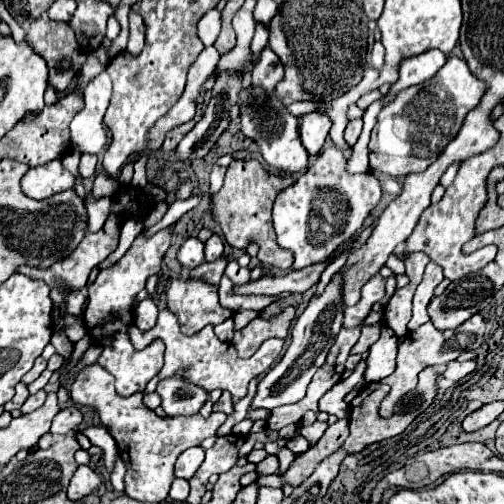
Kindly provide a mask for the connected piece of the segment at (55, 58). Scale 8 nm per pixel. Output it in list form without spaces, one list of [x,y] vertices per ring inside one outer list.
[[[42,14],[38,20],[32,22],[32,26],[26,30],[26,42],[34,48],[36,54],[40,54],[46,60],[48,66],[48,86],[52,86],[58,94],[64,94],[76,72],[86,62],[86,56],[80,52],[80,46],[74,38],[74,32],[70,32],[70,26],[66,22],[54,22],[46,14]]]

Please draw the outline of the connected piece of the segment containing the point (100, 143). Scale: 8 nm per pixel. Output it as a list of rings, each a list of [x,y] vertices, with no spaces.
[[[98,74],[84,88],[84,108],[70,122],[70,148],[98,154],[106,146],[106,126],[102,122],[110,100],[110,76]]]

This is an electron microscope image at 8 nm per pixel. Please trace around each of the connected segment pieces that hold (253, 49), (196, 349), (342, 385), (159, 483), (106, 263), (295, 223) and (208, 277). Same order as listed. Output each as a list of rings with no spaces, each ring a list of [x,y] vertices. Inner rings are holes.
[[[256,24],[256,34],[250,42],[250,62],[252,64],[256,64],[260,52],[266,48],[266,44],[268,44],[268,28],[262,24]]]
[[[166,308],[160,310],[160,316],[158,316],[158,324],[148,330],[148,332],[140,332],[135,326],[128,326],[128,336],[136,350],[142,350],[156,339],[162,340],[164,346],[166,346],[166,352],[164,352],[164,366],[160,370],[160,380],[164,380],[166,376],[172,376],[176,370],[186,370],[186,376],[190,382],[202,386],[206,392],[210,390],[228,390],[234,400],[240,400],[246,396],[246,390],[248,390],[248,382],[254,378],[254,376],[260,376],[264,374],[274,362],[276,358],[280,356],[280,350],[284,346],[284,340],[278,340],[278,338],[270,338],[266,340],[260,350],[254,354],[254,358],[248,358],[248,360],[242,360],[236,356],[236,350],[230,342],[222,342],[216,338],[214,334],[214,328],[212,326],[206,326],[202,328],[198,334],[194,336],[186,336],[180,332],[178,328],[178,322],[174,318],[174,314],[170,314]]]
[[[361,360],[352,374],[342,382],[338,382],[336,386],[332,386],[322,398],[320,398],[320,410],[334,414],[336,418],[344,418],[348,412],[348,404],[344,402],[346,394],[350,392],[355,384],[366,383],[364,378],[364,370],[366,369],[366,362]]]
[[[98,362],[84,366],[72,388],[70,398],[76,404],[90,404],[98,410],[102,424],[108,428],[112,438],[118,444],[120,456],[126,462],[126,496],[134,500],[148,500],[148,502],[164,502],[170,492],[170,484],[174,482],[174,462],[182,454],[180,446],[200,446],[200,442],[208,436],[214,436],[216,430],[224,424],[224,412],[212,412],[210,418],[200,414],[196,416],[178,416],[178,418],[160,418],[152,410],[144,408],[142,392],[136,392],[128,398],[120,396],[114,390],[114,376],[110,376]]]
[[[128,218],[122,225],[117,249],[98,265],[100,270],[113,266],[128,251],[135,238],[142,232],[144,225],[140,219]]]
[[[328,146],[320,150],[316,162],[274,200],[272,220],[278,244],[294,254],[294,270],[326,260],[342,242],[350,240],[364,224],[372,208],[382,196],[380,182],[374,174],[350,174],[340,148]],[[312,200],[318,200],[312,206]]]
[[[224,256],[218,258],[218,260],[214,260],[214,262],[202,262],[200,266],[196,266],[196,268],[190,270],[190,276],[198,276],[198,278],[206,280],[208,284],[216,286],[220,282],[222,274],[224,274],[226,264],[228,264],[228,260]]]

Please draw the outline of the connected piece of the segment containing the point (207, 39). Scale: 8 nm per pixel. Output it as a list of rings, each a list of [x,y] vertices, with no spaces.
[[[212,8],[198,22],[198,38],[202,40],[204,46],[212,46],[214,40],[218,38],[218,32],[220,32],[220,12]]]

